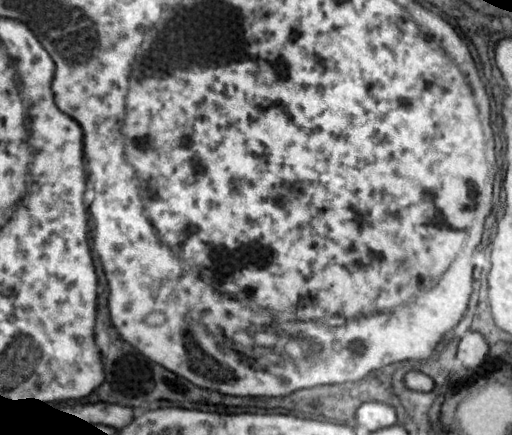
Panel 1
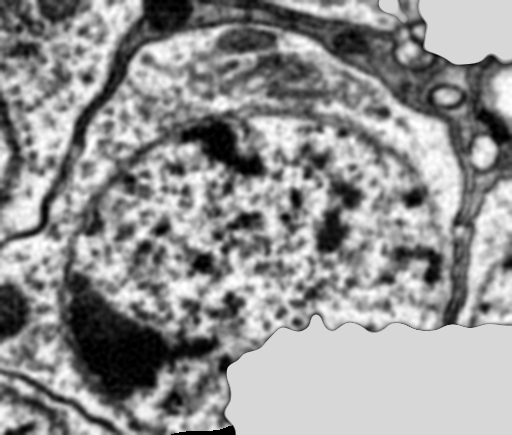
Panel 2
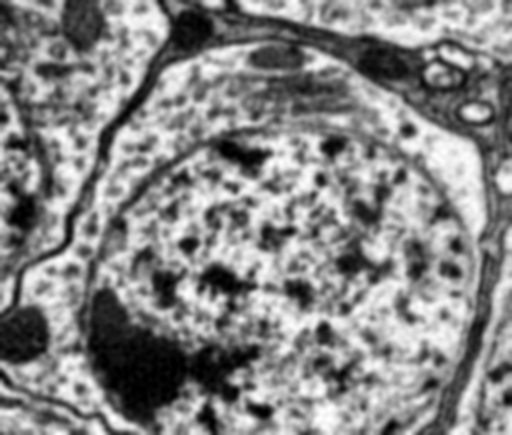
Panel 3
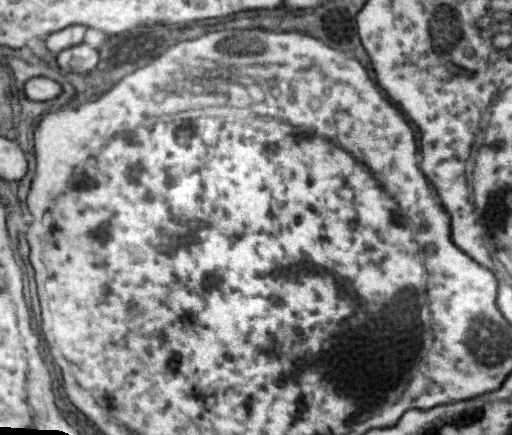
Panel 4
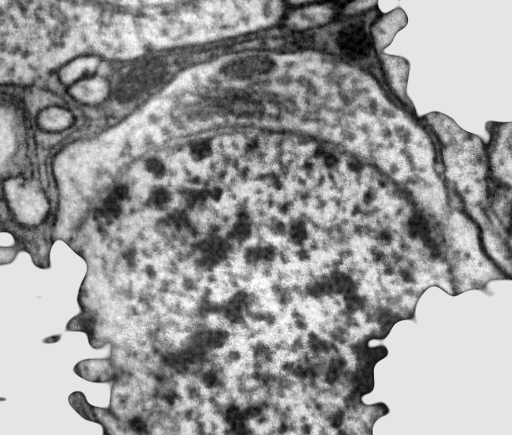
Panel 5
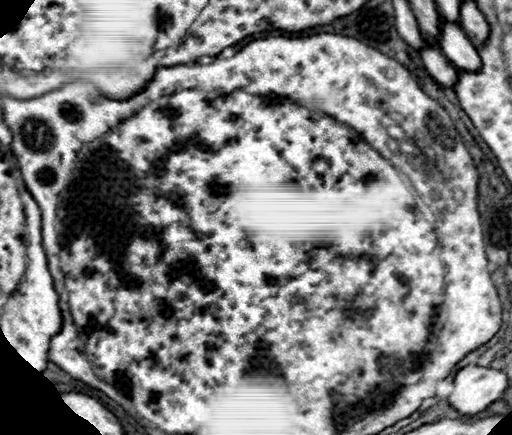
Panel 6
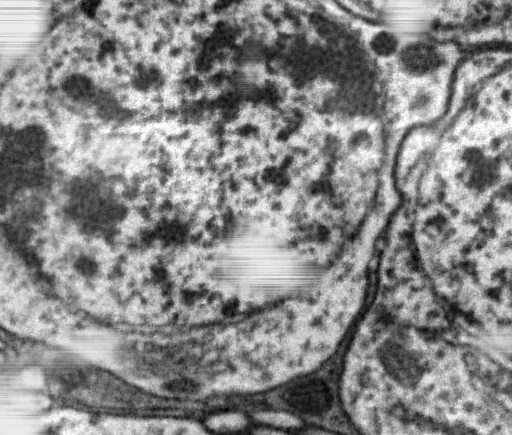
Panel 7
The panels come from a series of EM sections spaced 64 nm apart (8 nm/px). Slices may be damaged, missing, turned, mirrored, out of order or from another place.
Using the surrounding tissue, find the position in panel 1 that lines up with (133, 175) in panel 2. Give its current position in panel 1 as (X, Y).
(154, 208)

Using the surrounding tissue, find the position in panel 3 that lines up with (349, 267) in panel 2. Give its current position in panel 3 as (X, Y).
(373, 285)

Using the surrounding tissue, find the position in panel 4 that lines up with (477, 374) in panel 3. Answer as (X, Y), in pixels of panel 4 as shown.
(33, 352)

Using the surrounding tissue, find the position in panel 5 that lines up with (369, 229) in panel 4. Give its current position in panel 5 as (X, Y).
(395, 241)

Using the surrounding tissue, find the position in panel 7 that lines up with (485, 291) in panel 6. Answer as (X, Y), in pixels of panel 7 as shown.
(30, 328)

